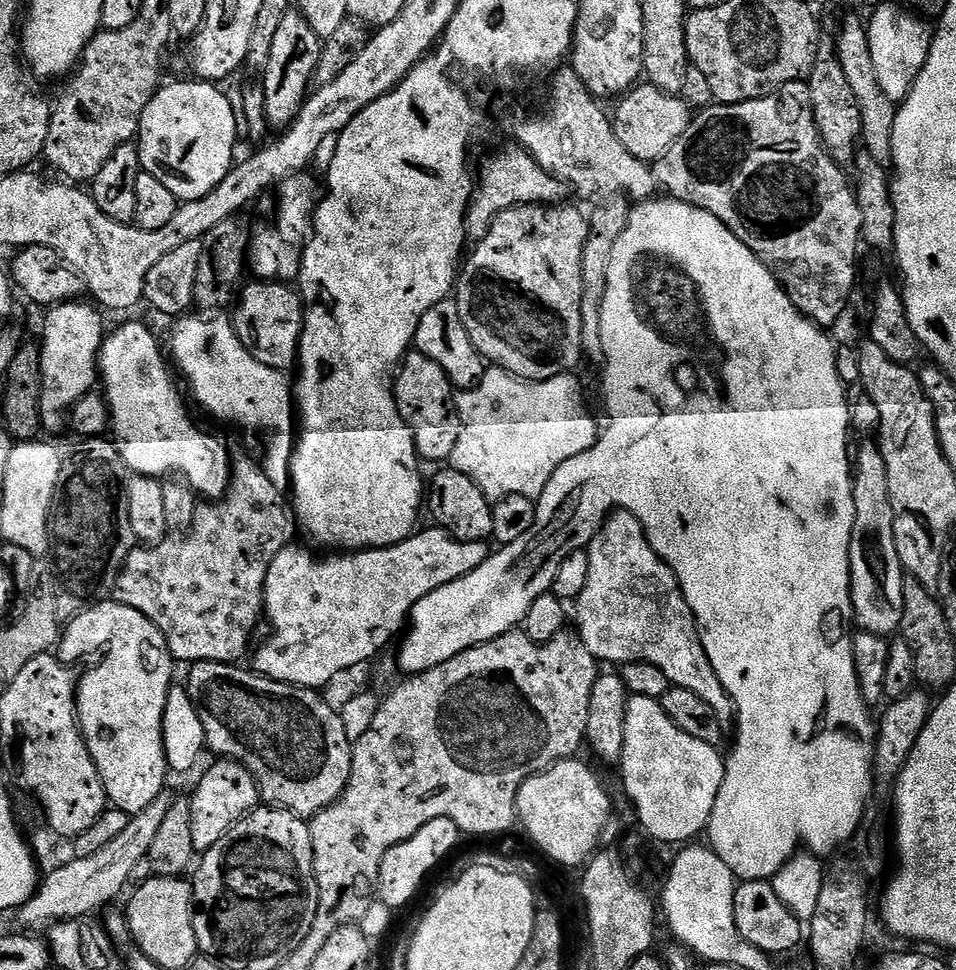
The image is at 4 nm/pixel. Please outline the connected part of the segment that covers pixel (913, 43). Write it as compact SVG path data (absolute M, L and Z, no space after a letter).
M882 2L877 8L871 9L872 17L867 17L866 27L870 38L870 58L874 58L874 74L878 74L878 82L886 98L902 102L926 66L934 32L931 27L928 29L927 19L896 4Z

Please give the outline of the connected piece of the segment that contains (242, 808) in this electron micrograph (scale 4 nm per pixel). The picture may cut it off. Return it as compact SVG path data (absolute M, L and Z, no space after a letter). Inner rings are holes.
M223 758L215 762L217 764L197 782L196 793L190 796L190 827L194 829L194 846L200 854L210 851L241 818L261 803L260 787L256 785L256 779L241 764Z

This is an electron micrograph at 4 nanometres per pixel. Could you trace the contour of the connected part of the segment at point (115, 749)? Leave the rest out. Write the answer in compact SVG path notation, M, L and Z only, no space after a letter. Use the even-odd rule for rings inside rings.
M115 598L83 609L72 621L67 621L58 645L59 659L65 664L75 665L75 660L87 656L104 656L97 668L81 675L76 690L76 719L80 721L80 732L84 735L86 746L94 758L94 766L104 783L104 793L108 795L111 807L122 810L128 817L142 814L150 802L165 795L164 783L170 777L170 769L164 753L162 738L162 718L166 710L168 691L173 688L172 667L174 661L164 635L138 610L120 604Z

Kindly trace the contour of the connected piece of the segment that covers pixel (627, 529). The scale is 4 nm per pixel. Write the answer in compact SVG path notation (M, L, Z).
M617 510L611 513L608 517L608 521L600 527L599 534L597 534L591 544L588 545L586 551L590 558L590 574L586 577L586 590L582 590L580 599L575 601L574 604L574 620L580 623L578 635L586 646L586 650L590 650L590 652L596 656L597 661L603 662L605 665L608 663L608 666L623 666L630 662L650 662L654 666L658 666L658 670L662 670L662 674L666 674L666 678L670 678L670 682L675 687L681 688L682 690L690 690L690 694L698 694L698 698L702 698L702 702L706 702L706 706L710 706L710 710L721 714L731 713L734 708L732 699L726 694L726 690L722 686L722 682L718 678L718 674L714 670L710 658L706 656L706 650L700 641L700 628L696 624L696 619L692 617L692 611L686 602L686 598L682 594L678 578L674 574L674 570L670 570L670 566L667 562L650 546L642 522L638 522L638 518L634 518L634 514L630 514L629 512Z

